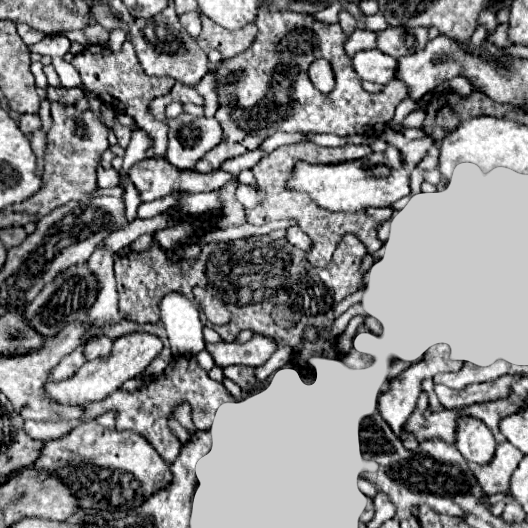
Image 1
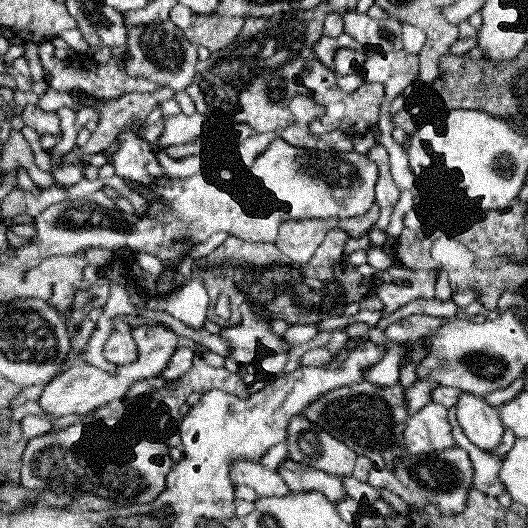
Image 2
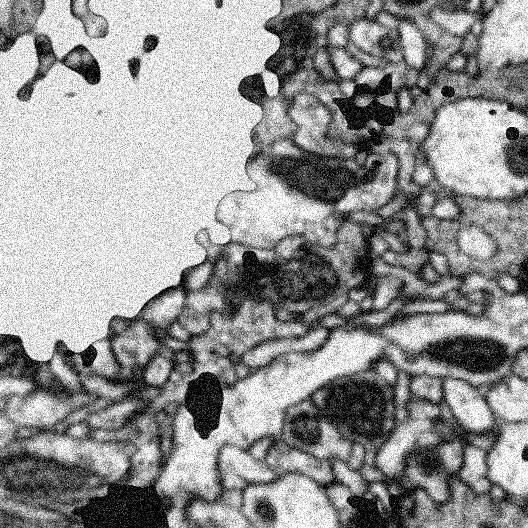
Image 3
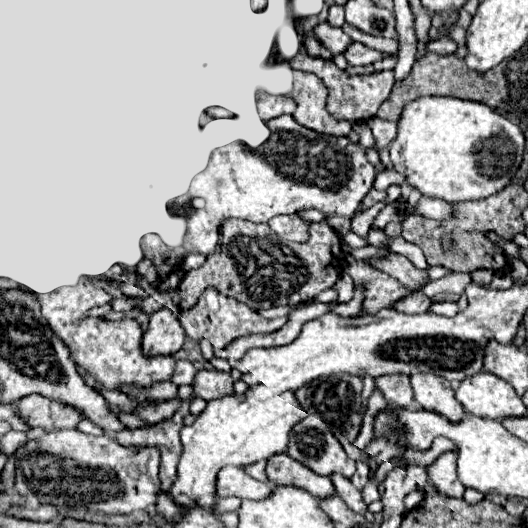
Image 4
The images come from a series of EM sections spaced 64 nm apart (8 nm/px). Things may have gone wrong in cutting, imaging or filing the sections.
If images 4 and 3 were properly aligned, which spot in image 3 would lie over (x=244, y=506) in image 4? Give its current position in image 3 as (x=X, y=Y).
(x=240, y=485)

